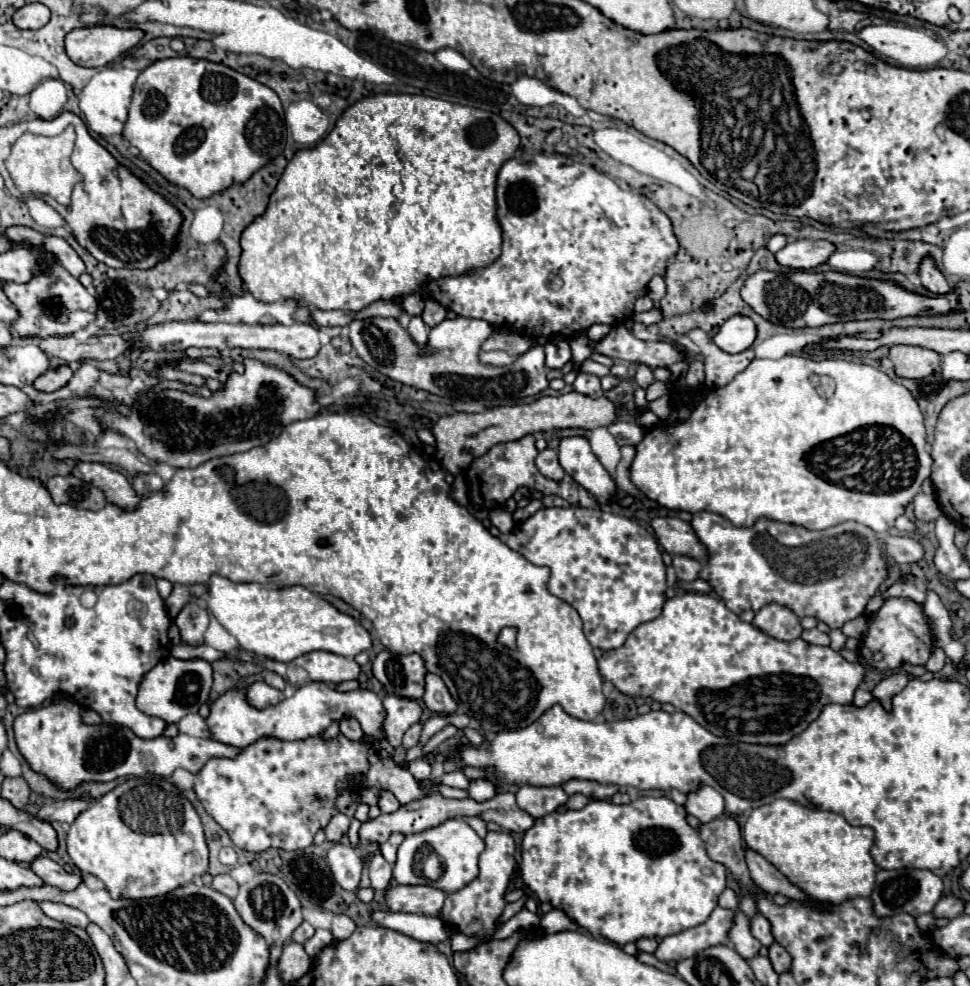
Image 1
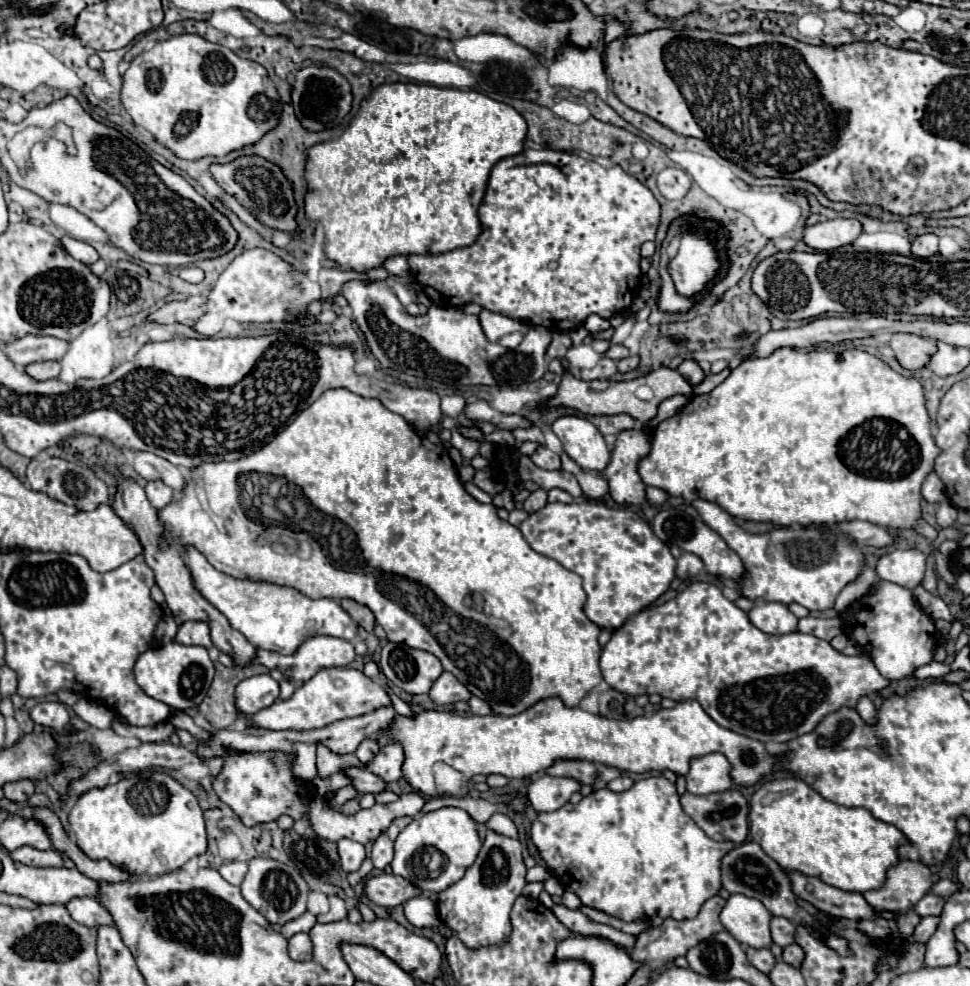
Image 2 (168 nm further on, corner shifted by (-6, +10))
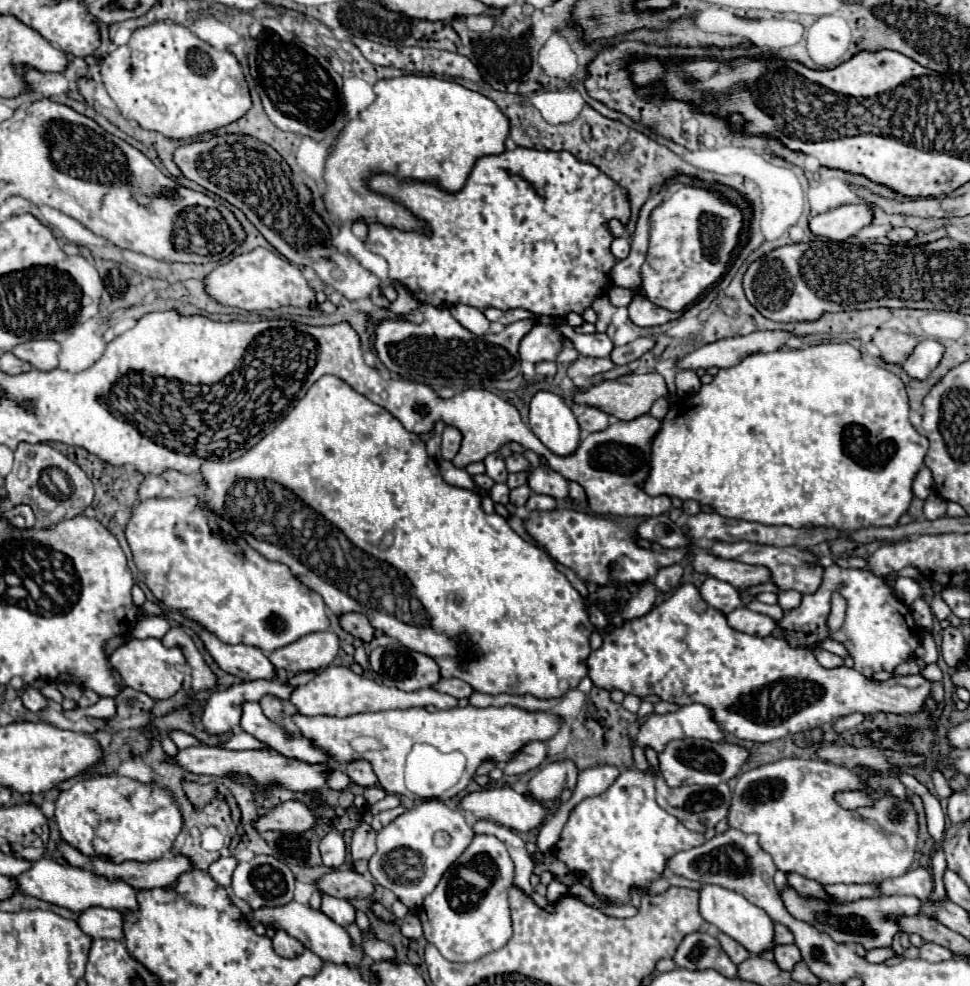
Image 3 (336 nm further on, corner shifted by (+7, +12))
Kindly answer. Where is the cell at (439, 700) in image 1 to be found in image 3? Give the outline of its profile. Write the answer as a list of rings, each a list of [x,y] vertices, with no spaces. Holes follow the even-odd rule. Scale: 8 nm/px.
[[[439,679],[435,685],[433,685],[435,691],[441,691],[441,693],[447,693],[447,695],[453,695],[457,699],[461,697],[469,697],[473,693],[473,689],[461,681],[461,679]]]

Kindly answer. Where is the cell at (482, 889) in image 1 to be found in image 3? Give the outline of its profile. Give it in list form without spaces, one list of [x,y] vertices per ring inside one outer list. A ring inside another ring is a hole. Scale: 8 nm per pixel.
[[[475,835],[471,845],[463,855],[445,871],[439,885],[431,895],[425,897],[419,917],[423,923],[425,939],[433,943],[441,955],[455,963],[477,961],[483,955],[501,949],[511,939],[511,915],[507,905],[507,889],[513,885],[513,861],[507,853],[507,847],[493,835]]]

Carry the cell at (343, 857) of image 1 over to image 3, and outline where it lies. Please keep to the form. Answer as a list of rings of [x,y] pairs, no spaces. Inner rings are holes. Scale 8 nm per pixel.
[[[331,831],[321,839],[319,851],[321,851],[321,857],[323,857],[323,865],[327,865],[331,869],[339,869],[345,863],[347,847],[345,847],[341,833],[337,833],[337,831]]]

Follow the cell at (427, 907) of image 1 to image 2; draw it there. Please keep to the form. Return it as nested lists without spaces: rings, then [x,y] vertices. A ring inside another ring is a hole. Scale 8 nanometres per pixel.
[[[380,873],[364,881],[364,897],[380,907],[398,907],[416,895],[420,895],[420,889],[414,889],[402,877]]]

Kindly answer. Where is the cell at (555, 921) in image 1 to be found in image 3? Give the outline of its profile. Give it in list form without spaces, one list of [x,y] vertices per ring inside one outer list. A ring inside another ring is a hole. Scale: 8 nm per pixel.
[[[551,881],[549,887],[547,887],[547,899],[549,901],[557,901],[565,893],[567,893],[567,887],[561,881]]]

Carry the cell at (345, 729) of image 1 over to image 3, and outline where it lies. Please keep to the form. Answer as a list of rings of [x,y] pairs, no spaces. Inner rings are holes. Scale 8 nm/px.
[[[355,759],[345,767],[345,771],[351,777],[351,781],[361,787],[371,787],[377,783],[377,775],[373,773],[371,763],[365,763],[365,759]]]

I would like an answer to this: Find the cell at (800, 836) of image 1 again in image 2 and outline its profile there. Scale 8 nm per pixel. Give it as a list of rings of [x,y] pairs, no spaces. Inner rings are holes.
[[[800,777],[770,779],[750,799],[750,837],[786,871],[818,877],[842,891],[880,889],[886,871],[900,861],[898,847],[908,839],[890,823],[874,819],[868,811],[848,809],[826,801]]]

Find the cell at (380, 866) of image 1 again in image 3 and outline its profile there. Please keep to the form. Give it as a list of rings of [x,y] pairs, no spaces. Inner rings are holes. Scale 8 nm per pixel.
[[[361,823],[353,831],[353,843],[351,843],[351,857],[353,857],[353,861],[369,859],[377,851],[375,839],[377,839],[377,833],[371,829],[371,825],[369,823]]]

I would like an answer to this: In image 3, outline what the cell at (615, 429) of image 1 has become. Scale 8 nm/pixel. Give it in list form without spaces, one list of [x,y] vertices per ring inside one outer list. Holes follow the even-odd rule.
[[[587,407],[585,413],[577,417],[577,421],[579,421],[583,431],[593,433],[593,431],[603,431],[609,425],[609,415],[599,411],[599,409],[595,409],[595,407]]]

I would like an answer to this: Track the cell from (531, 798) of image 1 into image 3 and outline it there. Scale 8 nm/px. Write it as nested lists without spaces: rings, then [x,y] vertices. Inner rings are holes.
[[[571,761],[547,763],[543,765],[529,781],[527,795],[541,801],[553,801],[561,795],[563,789],[573,789],[577,783],[579,771]]]

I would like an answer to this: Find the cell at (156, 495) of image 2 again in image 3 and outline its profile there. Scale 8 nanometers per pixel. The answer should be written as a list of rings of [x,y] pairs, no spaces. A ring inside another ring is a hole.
[[[147,475],[145,481],[139,485],[139,501],[145,501],[145,499],[155,499],[155,497],[161,497],[161,491],[165,487],[165,481],[159,477],[159,475]]]

